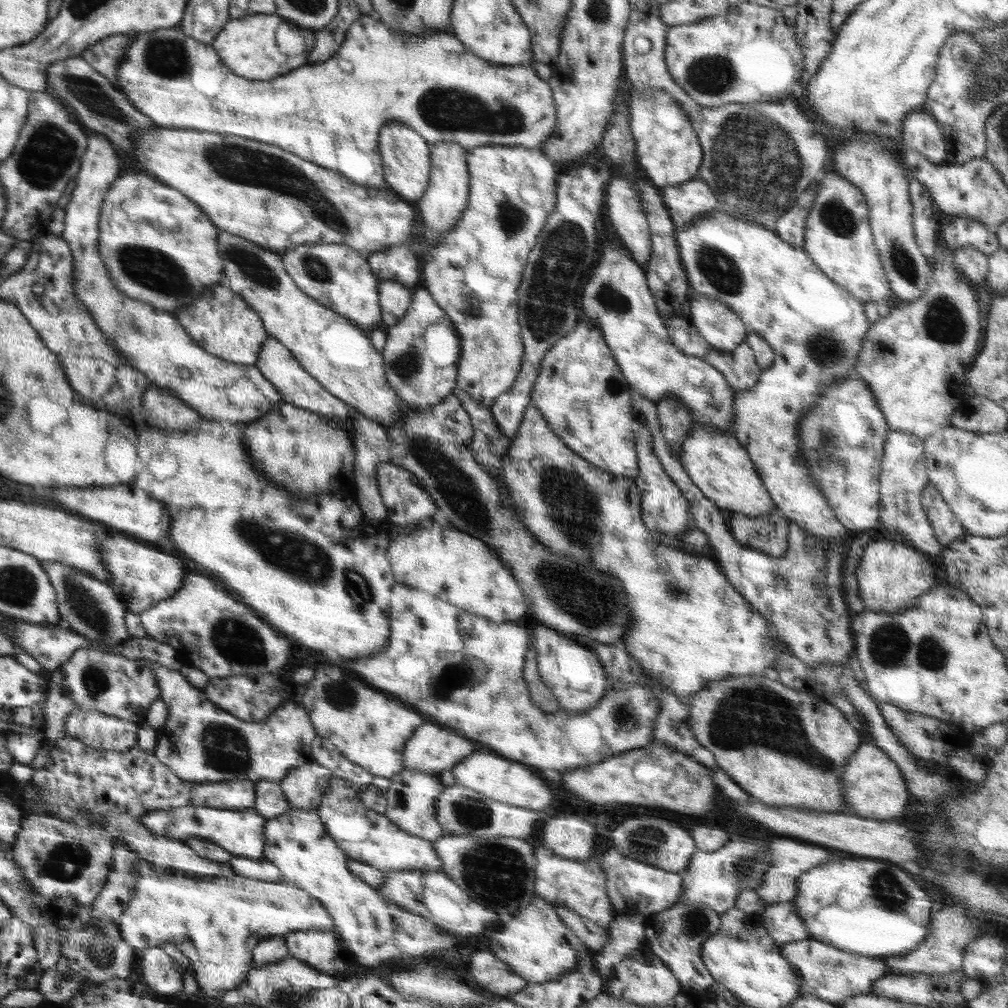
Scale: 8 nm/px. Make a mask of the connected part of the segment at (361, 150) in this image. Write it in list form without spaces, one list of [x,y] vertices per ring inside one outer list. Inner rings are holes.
[[[361,15],[348,28],[344,42],[340,48],[328,59],[313,65],[304,64],[288,73],[284,73],[272,80],[248,80],[243,76],[234,74],[220,59],[218,53],[211,45],[206,45],[190,36],[186,36],[182,31],[172,28],[162,28],[152,32],[142,32],[142,34],[132,35],[132,44],[126,48],[126,59],[118,66],[118,78],[114,85],[120,89],[126,98],[138,109],[146,113],[154,123],[161,127],[174,127],[194,129],[206,132],[216,132],[223,135],[242,136],[244,139],[252,139],[260,143],[268,143],[280,147],[288,152],[300,156],[304,160],[309,160],[324,168],[338,171],[341,175],[362,186],[380,188],[386,187],[384,167],[378,148],[378,132],[383,126],[390,122],[398,122],[410,126],[414,132],[418,132],[429,144],[440,141],[452,141],[458,143],[470,152],[476,147],[485,145],[514,145],[524,148],[540,148],[550,142],[552,132],[556,130],[556,103],[549,84],[538,77],[532,66],[522,65],[493,65],[488,61],[476,56],[472,51],[468,51],[464,43],[456,38],[449,29],[444,31],[430,31],[430,33],[420,33],[416,35],[406,35],[406,33],[392,32],[388,25],[382,23],[380,19],[371,16]]]

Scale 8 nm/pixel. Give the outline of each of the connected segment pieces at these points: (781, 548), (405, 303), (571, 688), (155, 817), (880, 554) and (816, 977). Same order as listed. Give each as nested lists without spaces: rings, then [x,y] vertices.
[[[778,510],[756,517],[734,511],[730,522],[729,530],[743,547],[762,551],[770,557],[781,557],[788,548],[791,524]]]
[[[393,280],[380,283],[378,294],[382,312],[382,325],[385,328],[397,324],[406,315],[413,301],[410,288]]]
[[[547,626],[533,628],[529,644],[531,648],[536,649],[536,665],[542,683],[548,686],[558,699],[558,710],[578,714],[598,705],[598,701],[606,694],[609,677],[598,656],[595,656],[587,645],[572,641],[564,637],[560,631]]]
[[[186,806],[166,811],[153,811],[140,817],[150,831],[164,837],[185,841],[192,837],[208,840],[235,856],[264,858],[264,829],[266,820],[250,809],[220,809]]]
[[[885,535],[864,546],[856,577],[860,597],[868,611],[900,613],[936,584],[936,564],[914,547]]]
[[[805,939],[781,946],[782,957],[788,959],[792,967],[798,969],[802,977],[803,994],[814,995],[819,999],[838,1004],[850,997],[870,993],[870,988],[882,977],[887,975],[886,963],[880,958],[858,956],[824,944],[820,940]]]

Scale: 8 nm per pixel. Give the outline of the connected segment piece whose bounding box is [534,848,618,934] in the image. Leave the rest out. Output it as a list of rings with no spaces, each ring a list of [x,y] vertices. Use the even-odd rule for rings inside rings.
[[[536,848],[534,893],[548,902],[570,908],[572,912],[585,916],[609,934],[609,926],[618,915],[606,893],[606,873],[596,859],[576,861],[553,854],[547,848]]]

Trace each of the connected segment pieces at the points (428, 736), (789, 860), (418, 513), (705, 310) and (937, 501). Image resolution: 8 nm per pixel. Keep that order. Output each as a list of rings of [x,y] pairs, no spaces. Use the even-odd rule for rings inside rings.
[[[422,724],[422,728],[416,728],[414,734],[410,736],[410,740],[406,740],[406,744],[402,748],[404,768],[435,774],[439,774],[442,770],[451,770],[456,764],[460,764],[462,760],[476,752],[474,744],[476,743],[471,739],[454,732],[446,726],[438,728],[434,724]]]
[[[774,840],[768,848],[767,854],[770,854],[771,857],[771,868],[767,869],[762,886],[754,890],[768,905],[790,903],[798,894],[798,887],[796,887],[798,876],[802,876],[819,865],[836,860],[836,854],[830,850],[822,850],[820,846],[802,844],[802,842],[794,842],[794,840]]]
[[[380,463],[377,468],[377,484],[388,520],[410,526],[433,516],[437,508],[418,476],[392,463]]]
[[[693,295],[686,310],[701,338],[713,347],[734,352],[745,342],[749,332],[747,327],[723,302],[704,295]]]
[[[929,482],[920,491],[920,504],[934,530],[934,537],[940,544],[945,546],[956,541],[958,536],[962,536],[962,523],[932,483]]]

